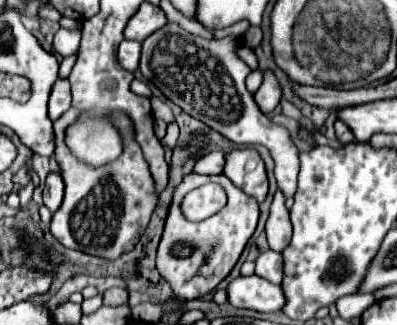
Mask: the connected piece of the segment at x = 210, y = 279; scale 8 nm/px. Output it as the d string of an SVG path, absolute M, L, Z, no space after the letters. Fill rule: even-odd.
M199 173L187 175L183 179L183 183L179 185L179 189L175 189L167 225L165 225L165 231L163 231L163 237L159 243L159 251L157 251L157 271L161 273L161 277L167 279L167 283L173 287L173 293L179 299L197 299L197 297L213 291L237 263L241 251L245 249L247 241L251 239L251 235L257 227L257 219L259 219L259 203L255 201L255 197L243 193L239 187L235 187L231 181L227 181L225 175L199 175ZM205 183L219 183L227 191L229 201L217 215L213 215L205 221L199 221L199 223L191 223L189 219L185 219L185 215L181 211L181 201L191 189L197 189ZM177 243L189 245L193 249L193 253L187 257L177 257L173 253L173 247Z

